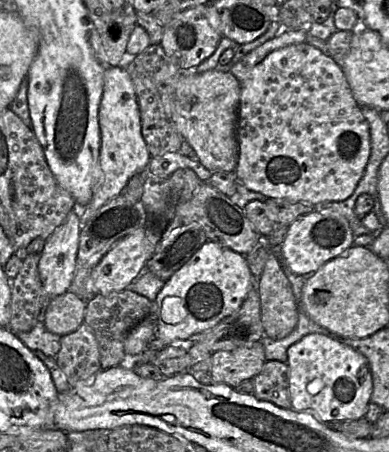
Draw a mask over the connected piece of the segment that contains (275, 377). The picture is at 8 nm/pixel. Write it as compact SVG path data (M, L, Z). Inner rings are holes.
M270 360L264 363L261 371L253 378L253 395L263 401L290 409L289 367L286 362Z

